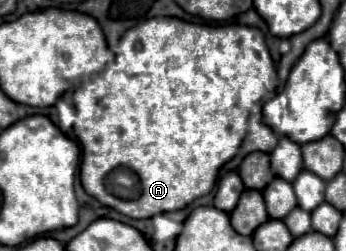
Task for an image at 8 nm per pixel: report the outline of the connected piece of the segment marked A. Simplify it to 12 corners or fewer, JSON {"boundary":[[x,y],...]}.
{"boundary":[[259,28],[127,30],[73,94],[85,192],[189,206],[277,72]]}

